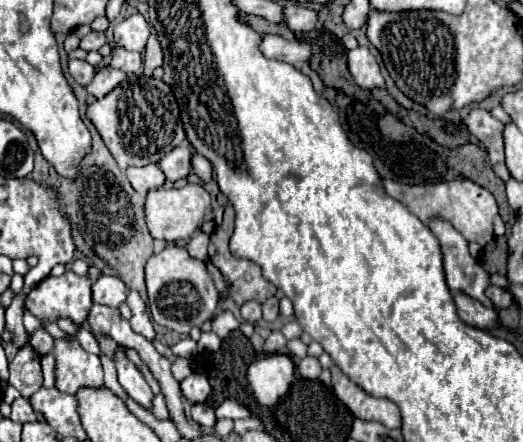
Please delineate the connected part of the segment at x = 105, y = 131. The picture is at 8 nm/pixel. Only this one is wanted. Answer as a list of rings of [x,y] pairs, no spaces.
[[[129,76],[105,98],[93,102],[87,108],[87,118],[101,134],[121,170],[157,164],[167,152],[185,142],[185,130],[171,88],[163,80],[147,76]]]

